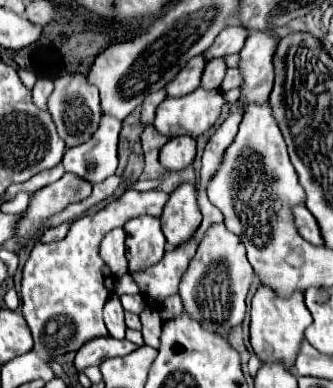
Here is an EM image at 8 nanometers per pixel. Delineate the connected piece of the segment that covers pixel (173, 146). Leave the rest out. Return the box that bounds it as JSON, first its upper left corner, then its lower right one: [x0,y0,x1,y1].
[160,137,196,171]

